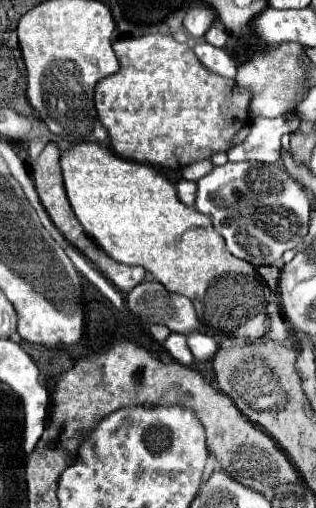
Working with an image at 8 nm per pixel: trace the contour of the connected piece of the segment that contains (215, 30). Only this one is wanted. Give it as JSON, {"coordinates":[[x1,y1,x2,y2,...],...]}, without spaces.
{"coordinates":[[213,26,207,34,205,34,205,40,209,42,209,44,213,44,213,46,225,46,225,42,227,42,227,38,229,38,229,34,227,34,227,30,223,30,221,26]]}

